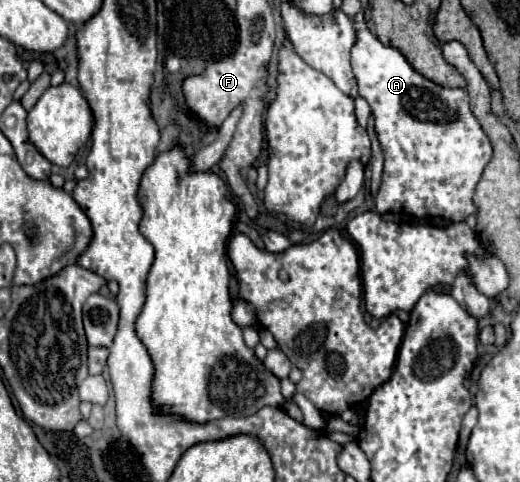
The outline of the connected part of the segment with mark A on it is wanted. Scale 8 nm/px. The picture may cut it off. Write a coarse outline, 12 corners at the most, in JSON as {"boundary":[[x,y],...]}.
{"boundary":[[369,29],[351,65],[385,155],[377,213],[465,221],[491,141],[465,89]]}

